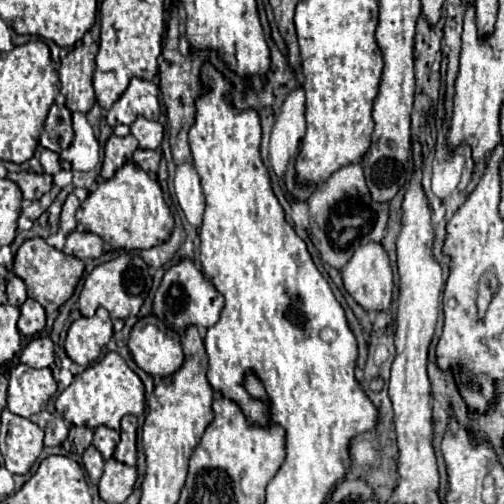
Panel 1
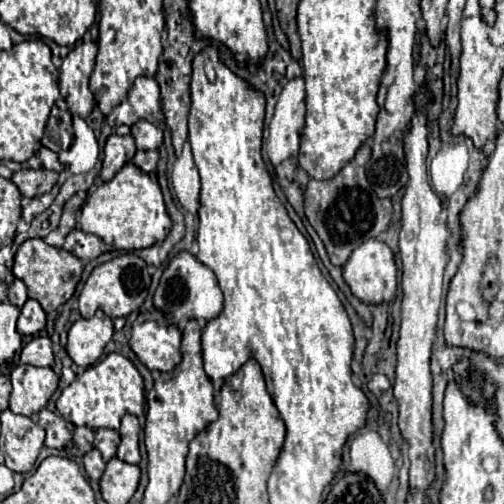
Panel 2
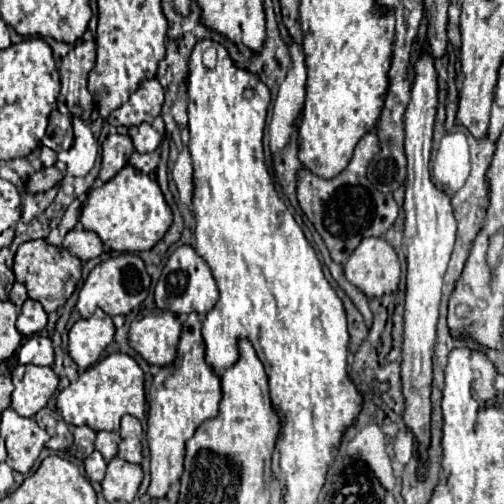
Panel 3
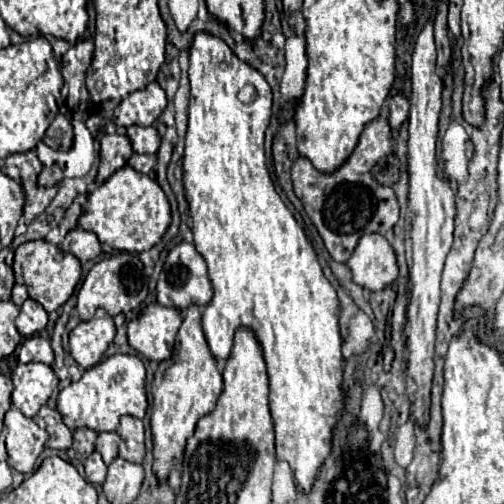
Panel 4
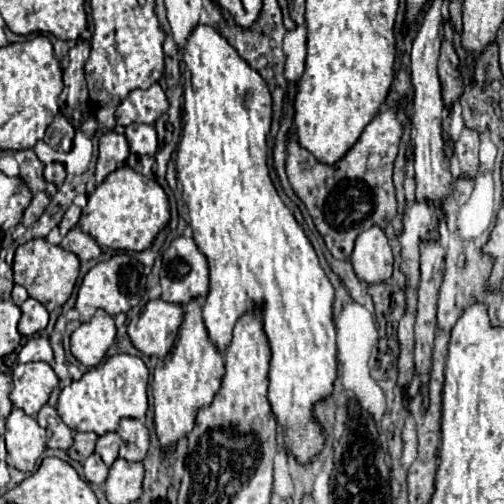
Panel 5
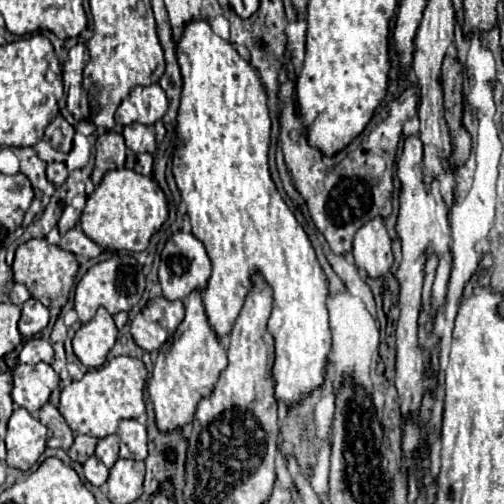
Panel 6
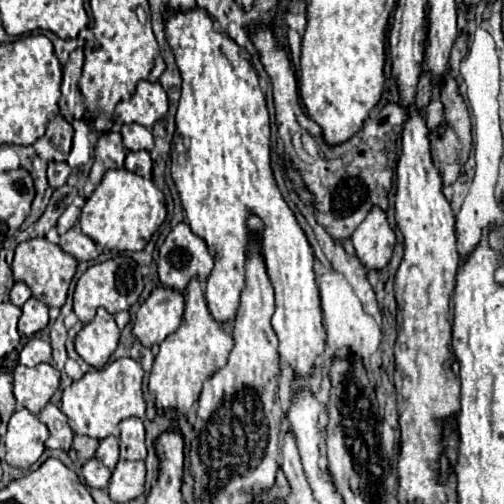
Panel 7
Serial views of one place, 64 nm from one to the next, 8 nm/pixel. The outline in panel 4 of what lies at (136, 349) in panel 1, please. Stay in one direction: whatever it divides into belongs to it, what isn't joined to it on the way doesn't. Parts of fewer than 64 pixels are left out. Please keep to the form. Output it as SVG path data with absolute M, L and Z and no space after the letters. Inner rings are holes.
M154 302L144 310L144 314L128 324L128 342L148 360L168 360L168 356L174 352L180 324L182 318L178 310Z

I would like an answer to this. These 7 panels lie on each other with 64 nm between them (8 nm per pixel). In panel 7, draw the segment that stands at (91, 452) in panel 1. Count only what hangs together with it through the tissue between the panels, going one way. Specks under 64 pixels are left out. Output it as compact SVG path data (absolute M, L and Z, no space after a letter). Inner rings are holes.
M90 458L84 468L82 468L82 474L86 478L86 484L92 486L92 488L106 488L108 486L108 480L110 480L110 470L100 464L96 458Z

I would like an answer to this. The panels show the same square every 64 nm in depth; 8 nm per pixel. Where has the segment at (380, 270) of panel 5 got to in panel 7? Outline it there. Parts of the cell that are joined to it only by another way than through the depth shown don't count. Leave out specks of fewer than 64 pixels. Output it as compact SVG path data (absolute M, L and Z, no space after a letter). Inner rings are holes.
M372 208L366 220L352 234L352 244L360 264L366 270L382 270L392 258L396 234L388 226L386 214L380 208Z

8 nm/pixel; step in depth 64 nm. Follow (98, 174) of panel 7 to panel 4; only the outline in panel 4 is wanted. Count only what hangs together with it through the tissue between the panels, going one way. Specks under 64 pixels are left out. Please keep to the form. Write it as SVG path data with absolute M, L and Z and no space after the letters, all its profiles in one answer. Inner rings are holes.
M106 134L100 142L100 168L98 168L98 182L108 180L116 170L126 166L132 156L132 144L128 136L121 134Z

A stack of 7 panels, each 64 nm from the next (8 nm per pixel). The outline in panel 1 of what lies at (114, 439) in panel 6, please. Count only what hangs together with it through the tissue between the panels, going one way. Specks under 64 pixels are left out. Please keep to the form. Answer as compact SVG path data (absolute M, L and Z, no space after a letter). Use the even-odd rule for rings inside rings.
M98 426L94 430L94 446L100 450L100 454L104 456L104 460L110 460L114 454L116 444L120 442L120 434L108 426Z

